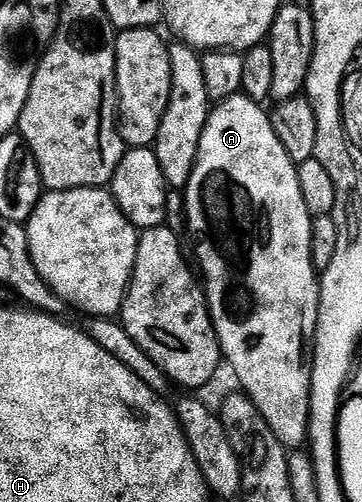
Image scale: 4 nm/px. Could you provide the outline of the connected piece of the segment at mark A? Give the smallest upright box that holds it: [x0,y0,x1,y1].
[186,92,318,448]

